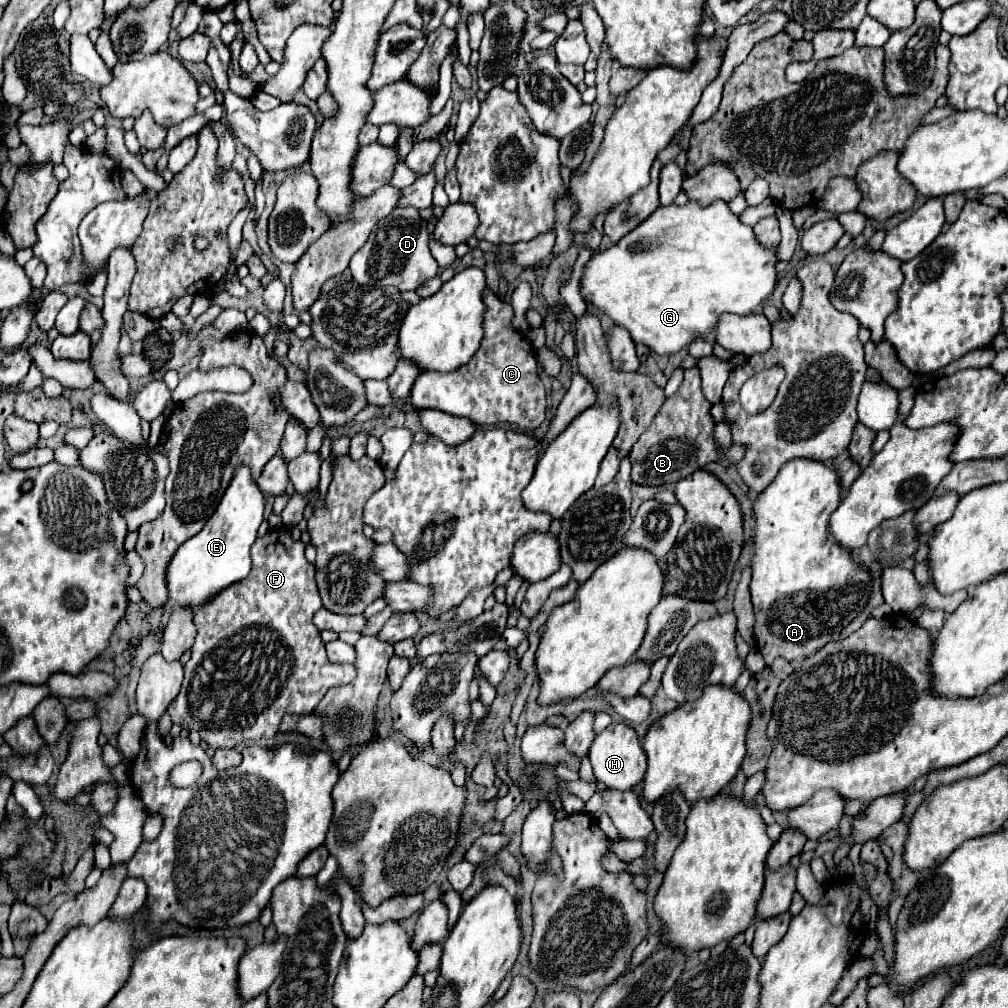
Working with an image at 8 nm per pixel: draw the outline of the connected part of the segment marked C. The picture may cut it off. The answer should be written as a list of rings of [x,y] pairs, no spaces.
[[[490,288],[484,290],[482,302],[486,306],[484,338],[474,358],[450,374],[422,372],[412,386],[410,402],[418,410],[436,408],[452,416],[464,416],[478,426],[508,422],[518,424],[524,430],[534,430],[546,418],[546,394],[538,378],[532,346],[510,326],[514,316],[510,304],[500,302]]]

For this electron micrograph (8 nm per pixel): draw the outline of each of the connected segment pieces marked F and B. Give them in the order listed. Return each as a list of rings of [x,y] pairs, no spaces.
[[[272,530],[264,538],[258,538],[254,542],[254,554],[252,556],[254,556],[254,564],[252,564],[252,572],[250,572],[248,578],[244,578],[242,582],[236,582],[236,586],[230,586],[228,590],[222,590],[214,598],[214,602],[208,602],[206,606],[196,610],[194,626],[196,626],[198,634],[196,634],[196,642],[192,646],[192,656],[186,664],[184,684],[180,688],[178,698],[168,706],[168,714],[172,716],[172,722],[182,724],[184,730],[200,732],[200,738],[214,748],[234,748],[244,740],[272,738],[278,732],[278,726],[280,726],[280,720],[282,720],[284,714],[294,714],[294,716],[312,714],[314,708],[318,706],[318,702],[324,698],[326,690],[330,690],[332,686],[344,686],[344,684],[352,682],[352,678],[356,674],[356,668],[352,664],[338,664],[338,662],[328,660],[324,642],[320,640],[320,632],[312,624],[312,616],[314,616],[314,612],[318,612],[322,608],[322,600],[318,596],[318,588],[316,588],[316,582],[314,582],[314,566],[304,556],[304,544],[292,540],[288,530]]]
[[[684,370],[684,380],[680,388],[662,404],[650,428],[638,438],[630,452],[632,482],[640,486],[674,484],[694,470],[702,470],[706,464],[714,462],[718,458],[718,448],[712,438],[714,418],[710,414],[710,408],[712,404],[702,394],[700,370]]]

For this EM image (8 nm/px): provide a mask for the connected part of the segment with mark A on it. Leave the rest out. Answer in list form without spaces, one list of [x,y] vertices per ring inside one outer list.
[[[790,460],[782,466],[774,482],[754,500],[754,556],[752,556],[752,582],[750,594],[756,612],[756,648],[766,664],[776,658],[796,660],[806,658],[820,650],[826,642],[834,640],[866,606],[870,600],[870,574],[852,562],[850,550],[836,544],[828,534],[828,518],[838,508],[840,480],[834,468],[814,460]]]

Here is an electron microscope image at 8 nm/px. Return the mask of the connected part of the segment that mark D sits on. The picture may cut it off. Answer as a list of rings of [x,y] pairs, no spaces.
[[[396,208],[390,216],[374,226],[366,244],[352,256],[350,270],[358,284],[364,286],[382,286],[382,288],[398,288],[398,290],[416,290],[422,282],[434,278],[438,274],[438,264],[428,248],[428,228],[426,220],[418,216],[418,210]]]

